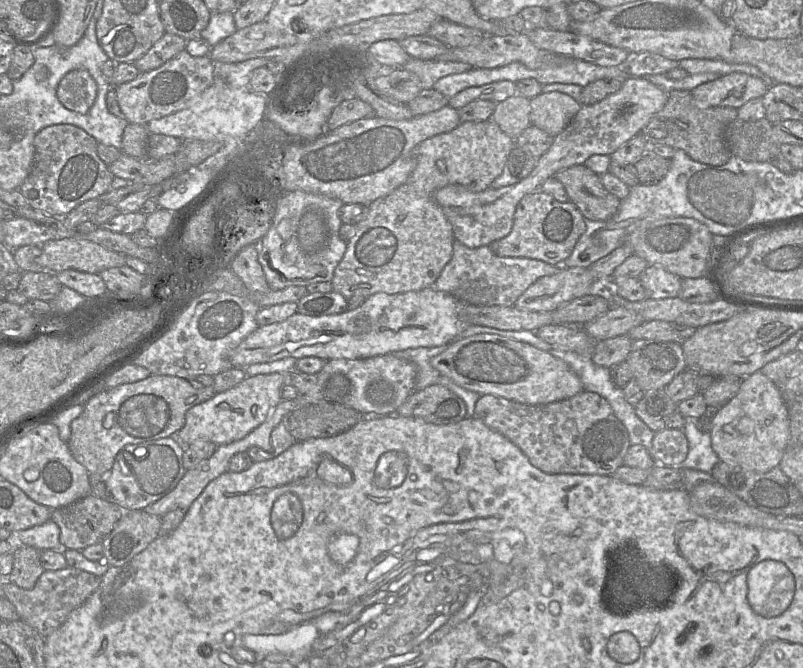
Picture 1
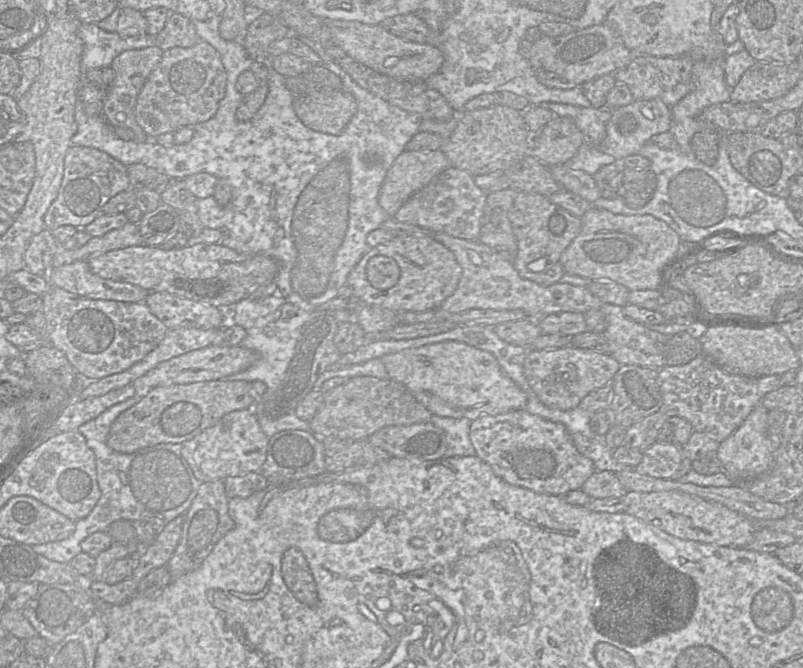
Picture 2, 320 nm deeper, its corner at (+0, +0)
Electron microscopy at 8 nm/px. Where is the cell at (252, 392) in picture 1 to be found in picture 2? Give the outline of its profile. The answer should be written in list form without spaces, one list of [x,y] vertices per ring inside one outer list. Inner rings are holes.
[[[242,409],[227,413],[215,425],[182,442],[181,454],[200,482],[223,481],[229,476],[260,472],[266,460],[268,442],[253,409]]]

